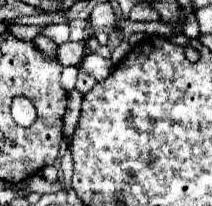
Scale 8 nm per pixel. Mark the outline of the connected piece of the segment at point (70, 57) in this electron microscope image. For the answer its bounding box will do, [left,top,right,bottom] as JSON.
[57,42,83,66]

